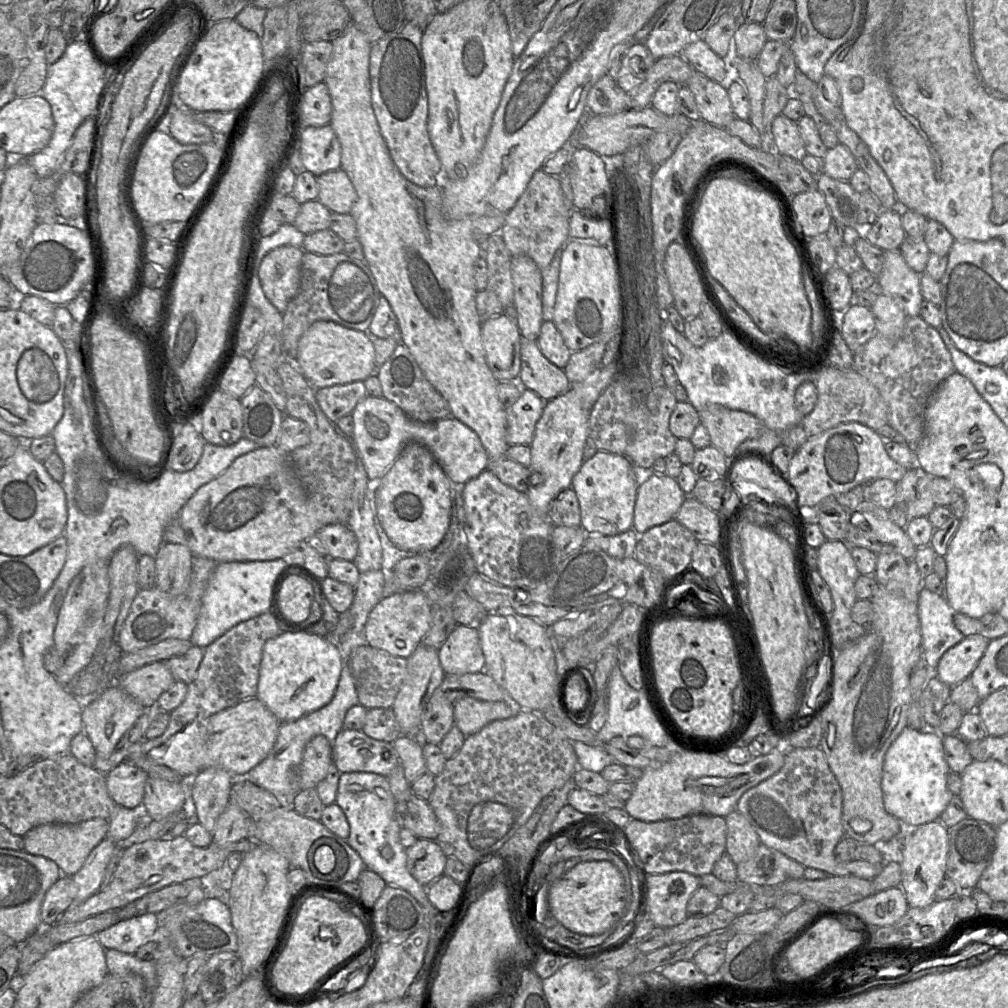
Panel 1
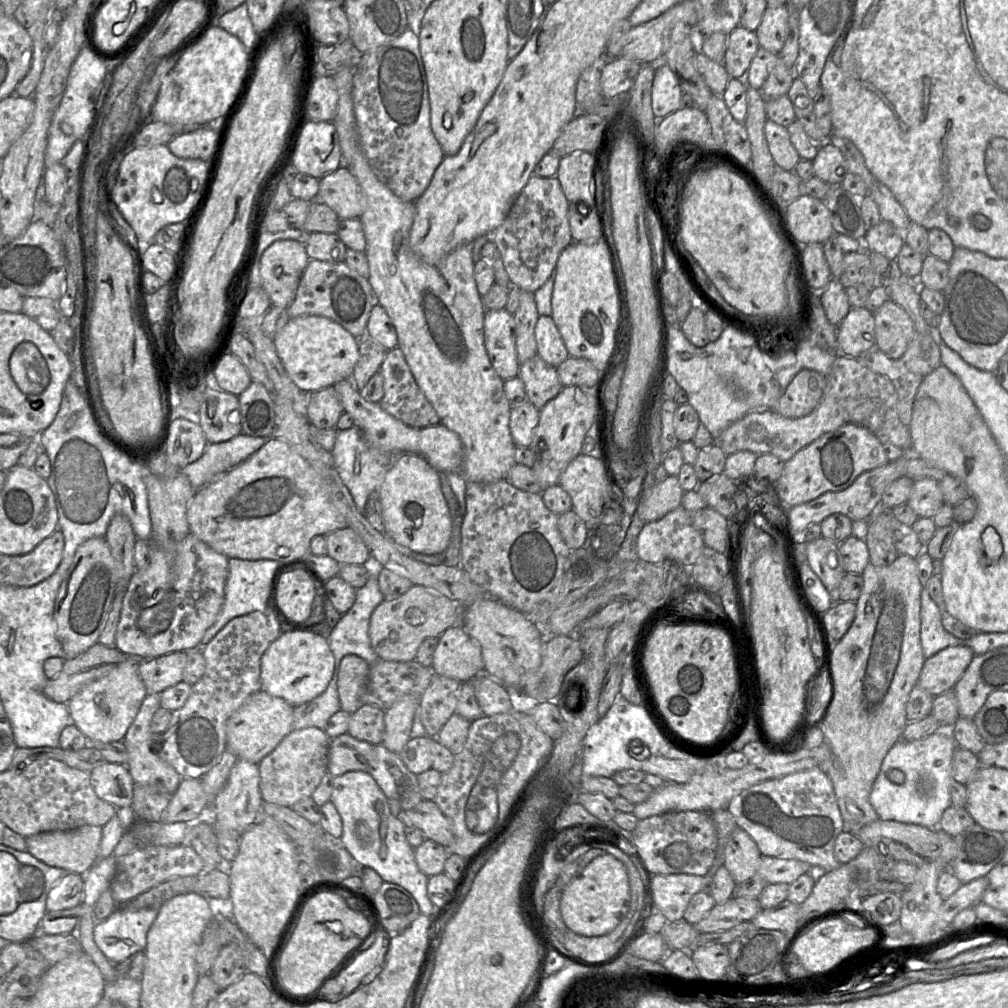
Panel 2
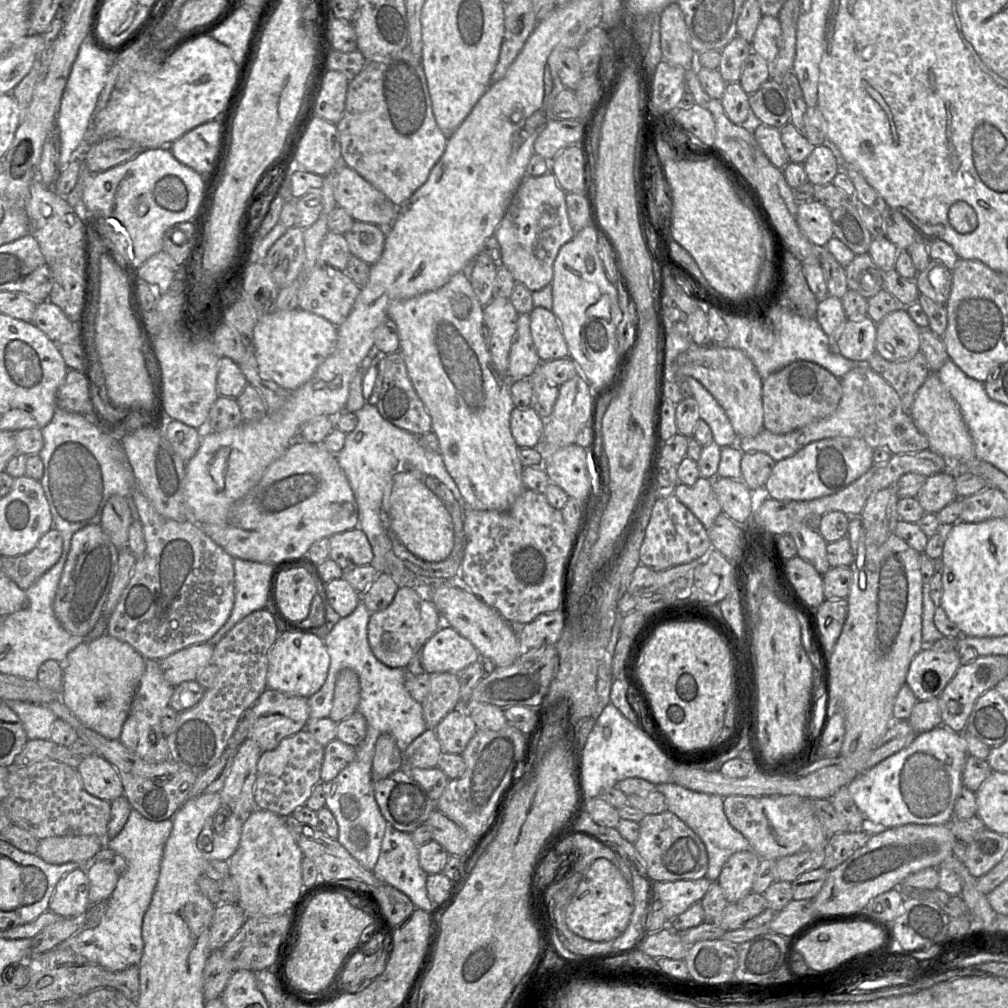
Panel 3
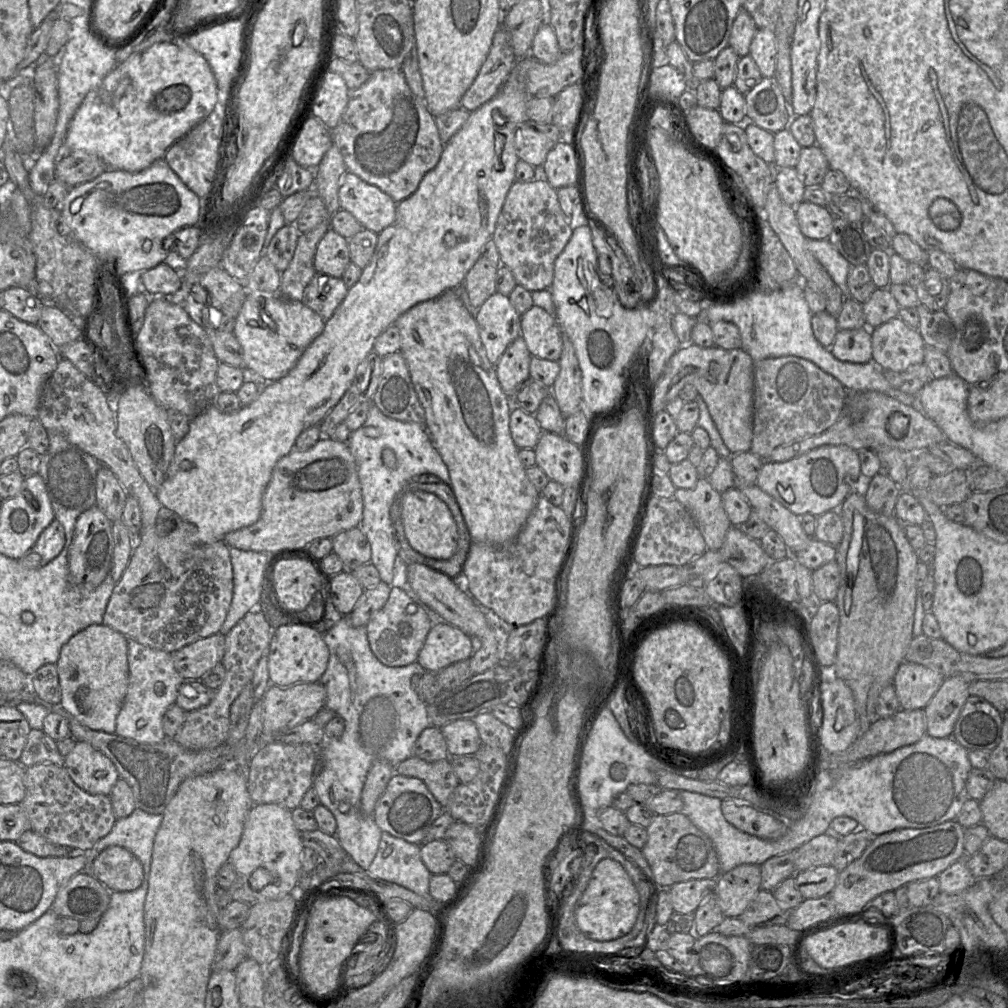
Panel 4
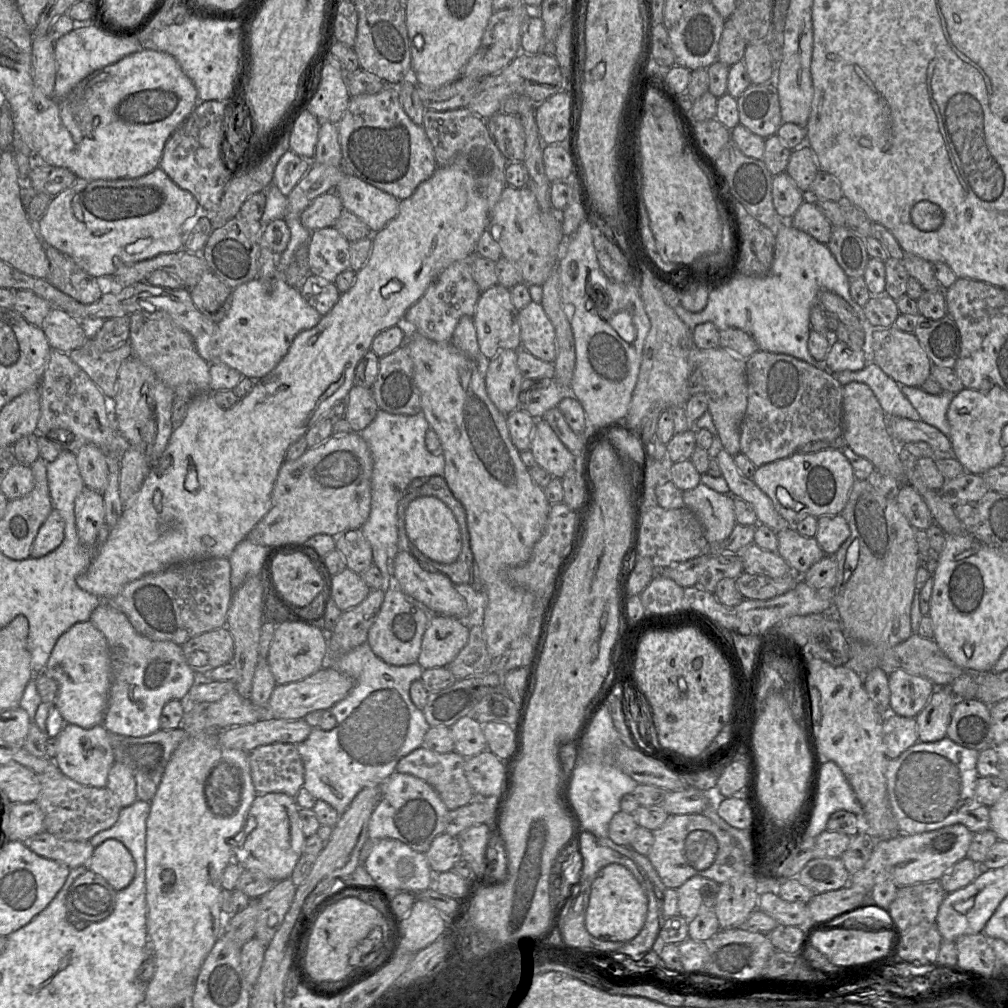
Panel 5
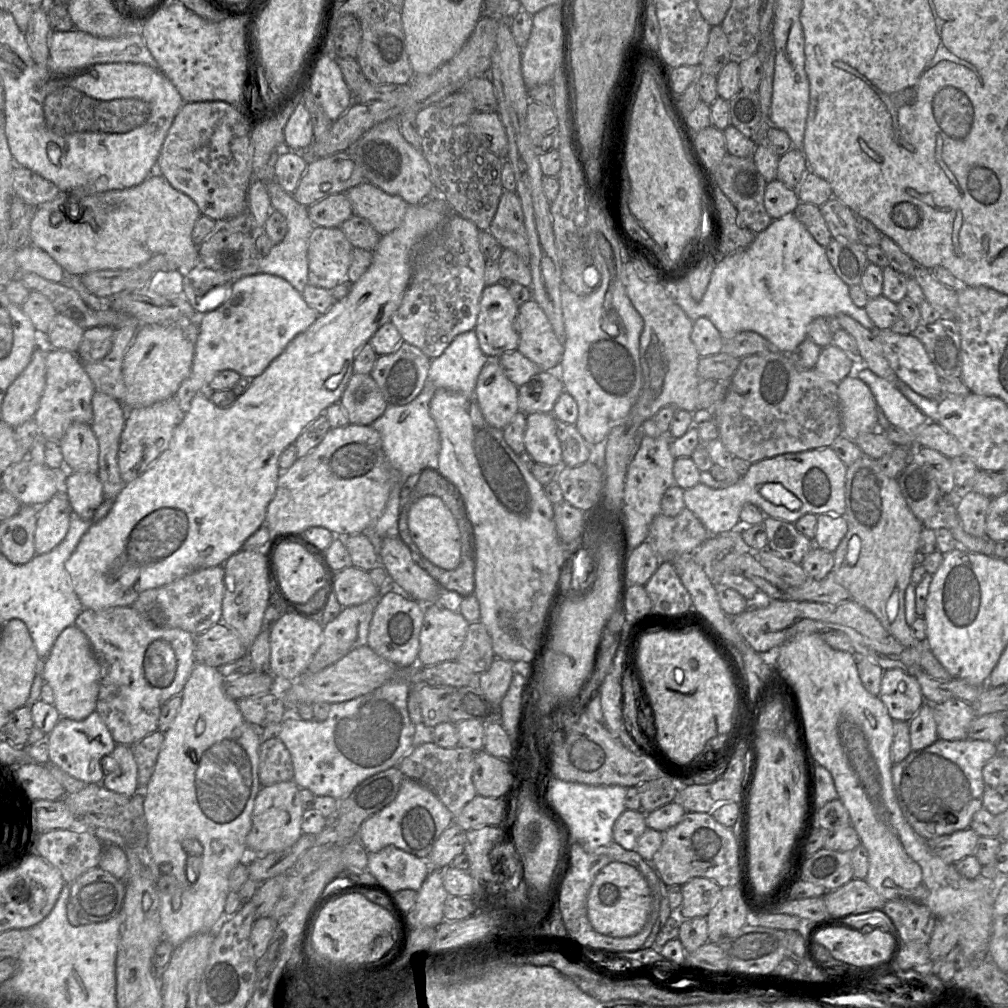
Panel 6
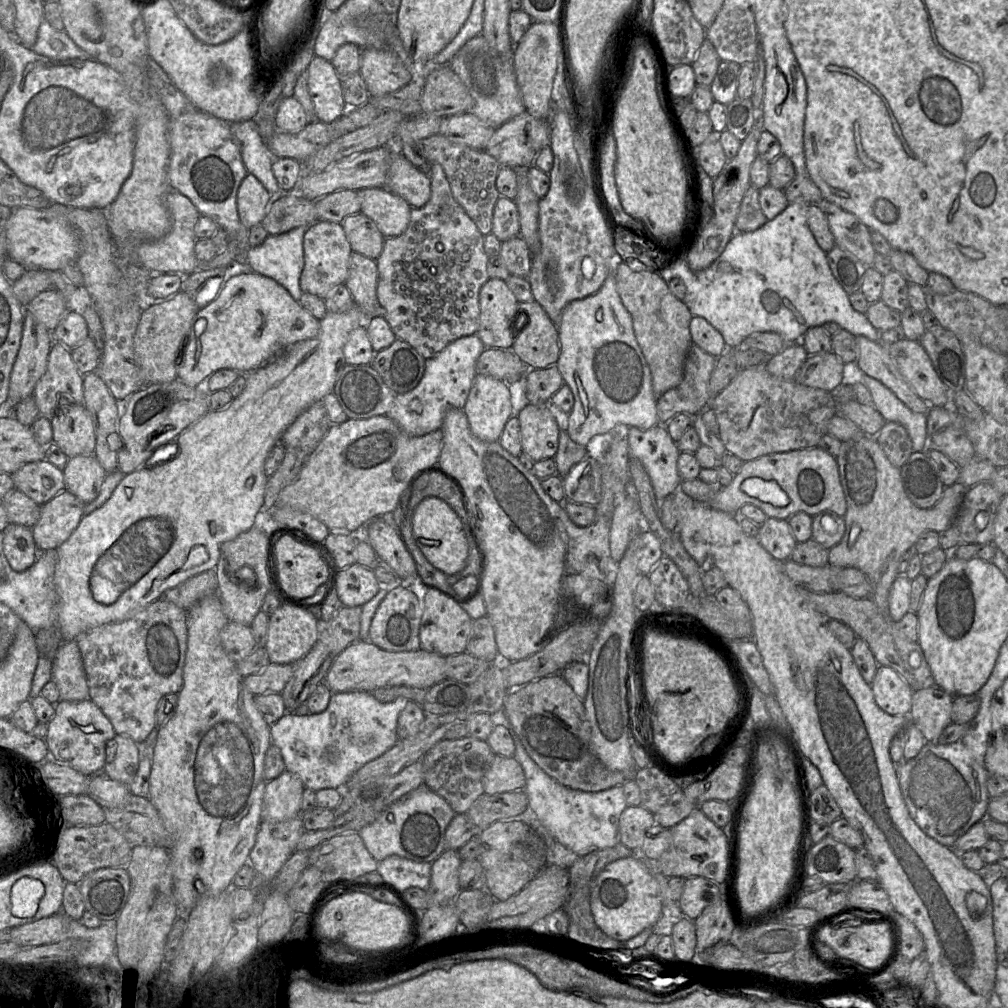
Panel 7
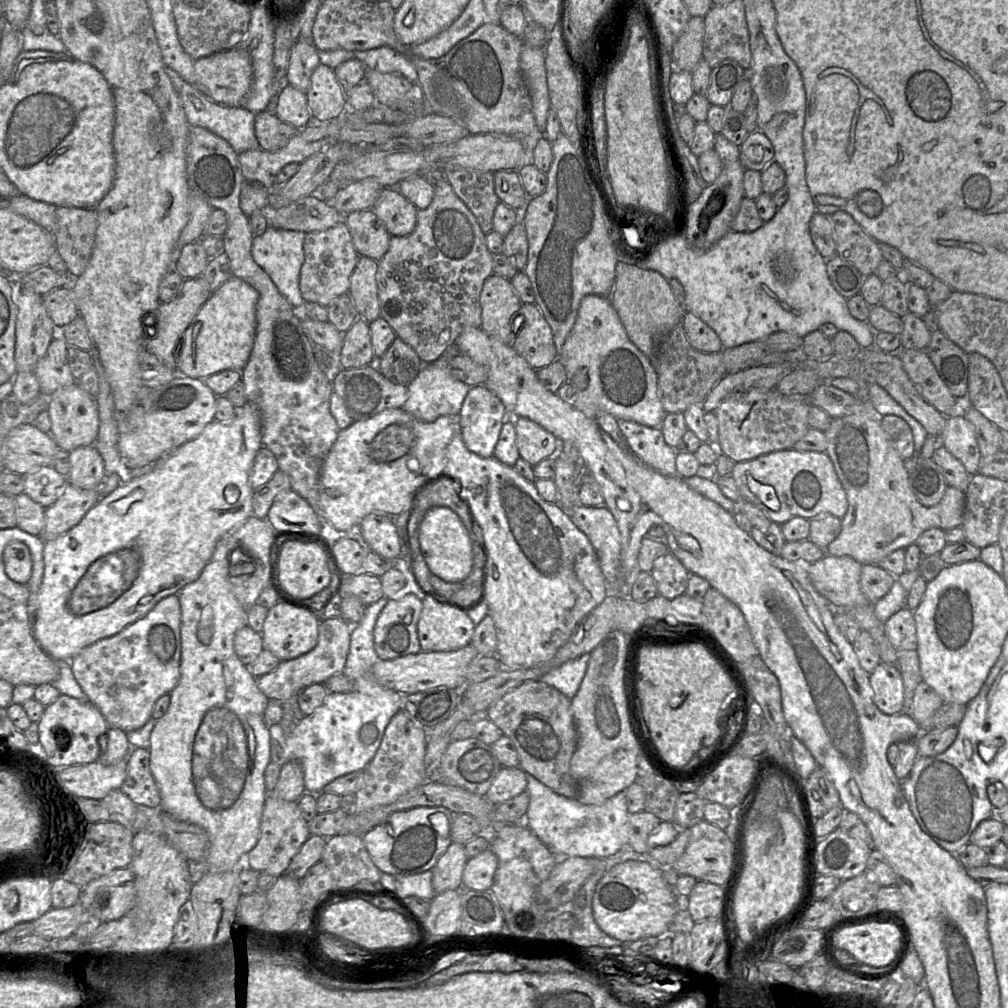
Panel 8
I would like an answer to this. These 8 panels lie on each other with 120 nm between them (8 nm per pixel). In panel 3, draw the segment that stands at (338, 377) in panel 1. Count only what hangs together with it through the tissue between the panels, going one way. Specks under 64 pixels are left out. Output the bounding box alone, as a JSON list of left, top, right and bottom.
[251,308,337,392]

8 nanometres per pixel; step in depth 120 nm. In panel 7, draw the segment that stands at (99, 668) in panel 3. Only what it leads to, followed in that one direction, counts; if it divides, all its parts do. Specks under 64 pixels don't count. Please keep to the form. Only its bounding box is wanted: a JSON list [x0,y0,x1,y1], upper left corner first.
[52,641,89,701]

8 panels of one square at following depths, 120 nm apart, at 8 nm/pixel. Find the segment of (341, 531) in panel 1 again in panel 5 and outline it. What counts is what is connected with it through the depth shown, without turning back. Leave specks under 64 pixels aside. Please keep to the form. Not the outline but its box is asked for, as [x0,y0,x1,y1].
[335,529,373,574]

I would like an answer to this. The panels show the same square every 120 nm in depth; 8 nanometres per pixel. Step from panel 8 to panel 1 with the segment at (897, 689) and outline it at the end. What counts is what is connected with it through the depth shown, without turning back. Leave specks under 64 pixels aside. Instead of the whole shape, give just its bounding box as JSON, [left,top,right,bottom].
[934,635,989,687]

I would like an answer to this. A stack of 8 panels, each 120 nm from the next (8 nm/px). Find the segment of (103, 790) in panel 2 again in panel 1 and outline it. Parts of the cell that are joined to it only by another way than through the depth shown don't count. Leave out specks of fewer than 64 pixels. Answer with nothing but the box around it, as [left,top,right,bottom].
[106,762,148,807]

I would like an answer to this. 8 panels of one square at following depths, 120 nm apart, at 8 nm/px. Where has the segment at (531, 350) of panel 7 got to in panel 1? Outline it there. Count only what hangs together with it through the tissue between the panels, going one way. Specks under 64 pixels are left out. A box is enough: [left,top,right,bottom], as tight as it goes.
[536,321,572,369]

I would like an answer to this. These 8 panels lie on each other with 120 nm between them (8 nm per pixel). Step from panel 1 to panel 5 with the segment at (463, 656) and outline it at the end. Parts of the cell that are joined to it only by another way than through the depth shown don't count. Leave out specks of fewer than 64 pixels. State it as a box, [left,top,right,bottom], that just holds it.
[417,615,469,670]

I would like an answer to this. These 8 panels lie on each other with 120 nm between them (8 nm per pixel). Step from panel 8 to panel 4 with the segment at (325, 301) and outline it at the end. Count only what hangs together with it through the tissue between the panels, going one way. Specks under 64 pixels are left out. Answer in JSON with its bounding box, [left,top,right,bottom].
[314,228,350,278]

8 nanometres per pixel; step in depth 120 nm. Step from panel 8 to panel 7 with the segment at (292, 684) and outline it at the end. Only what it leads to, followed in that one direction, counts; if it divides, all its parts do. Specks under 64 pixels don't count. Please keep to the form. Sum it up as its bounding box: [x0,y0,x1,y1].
[243,663,294,695]

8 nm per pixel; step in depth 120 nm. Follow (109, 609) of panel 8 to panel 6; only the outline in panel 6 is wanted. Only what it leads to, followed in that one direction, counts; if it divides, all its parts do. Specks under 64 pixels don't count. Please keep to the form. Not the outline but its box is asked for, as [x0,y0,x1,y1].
[65,195,454,610]

